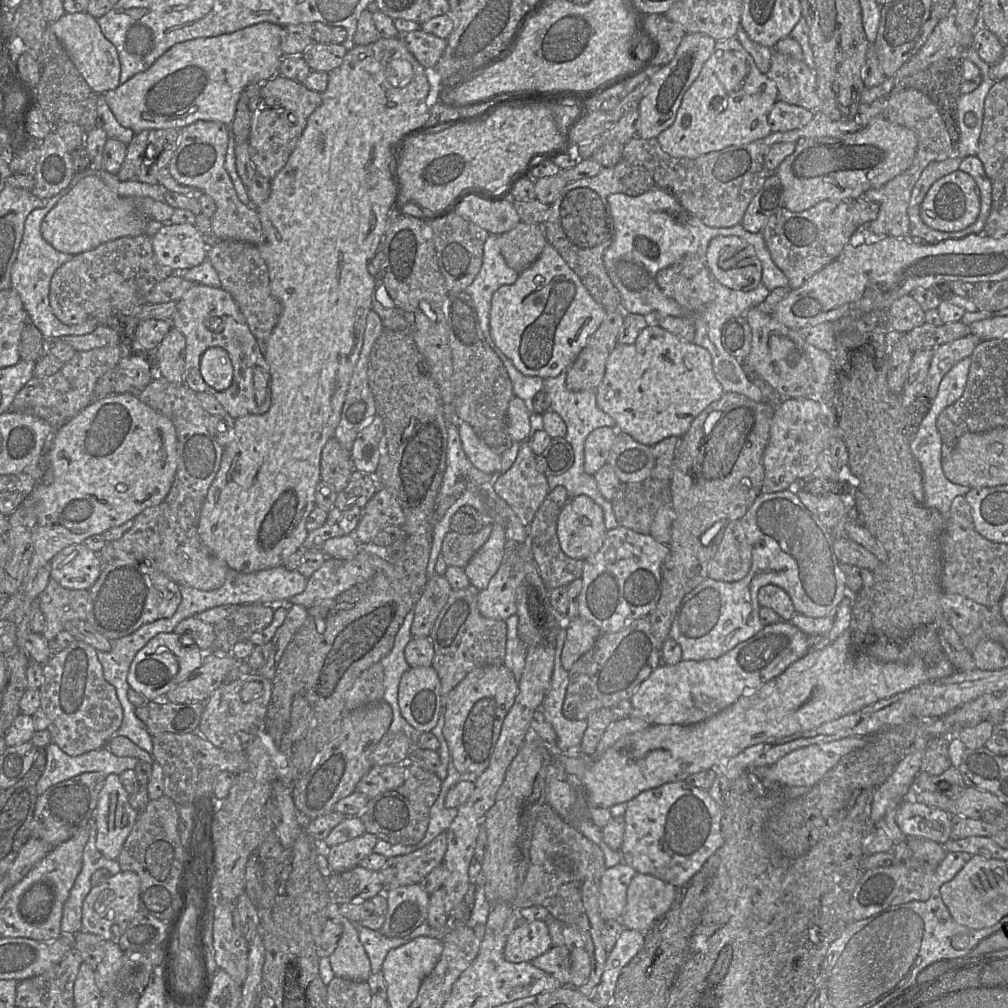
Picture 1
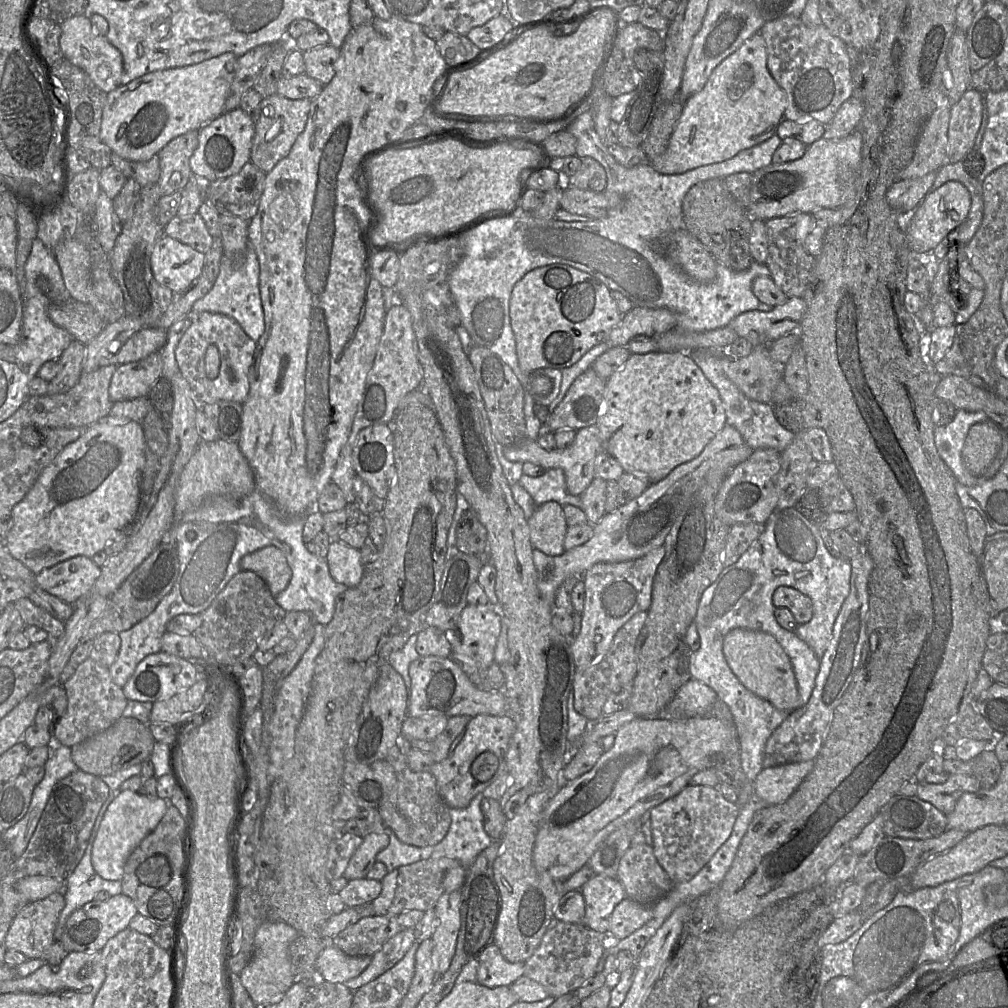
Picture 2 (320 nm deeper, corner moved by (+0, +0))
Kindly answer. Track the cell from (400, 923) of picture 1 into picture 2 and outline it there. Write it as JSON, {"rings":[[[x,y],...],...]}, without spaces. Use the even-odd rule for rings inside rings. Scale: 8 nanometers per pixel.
{"rings":[[[403,928],[371,956],[370,964],[359,976],[350,979],[345,985],[351,991],[356,991],[376,979],[398,963],[415,941],[414,930],[412,928]]]}

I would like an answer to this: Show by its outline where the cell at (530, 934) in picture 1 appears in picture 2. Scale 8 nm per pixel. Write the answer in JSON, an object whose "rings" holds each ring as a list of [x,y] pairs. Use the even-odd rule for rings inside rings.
{"rings":[[[494,943],[479,955],[477,981],[486,987],[511,986],[524,975],[525,963],[508,962]]]}

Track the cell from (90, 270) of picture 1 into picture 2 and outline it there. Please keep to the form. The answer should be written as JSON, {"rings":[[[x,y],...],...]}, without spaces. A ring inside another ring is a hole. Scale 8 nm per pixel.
{"rings":[[[72,339],[57,360],[58,371],[56,376],[48,383],[47,394],[61,394],[71,389],[82,374],[82,361],[85,346]]]}

